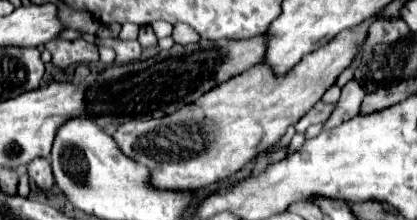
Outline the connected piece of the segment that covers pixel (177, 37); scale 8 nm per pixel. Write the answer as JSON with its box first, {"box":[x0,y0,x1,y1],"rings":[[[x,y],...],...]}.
{"box":[172,24,200,44],"rings":[[[176,24],[172,38],[174,38],[176,44],[192,44],[192,42],[200,40],[200,36],[188,24]]]}

